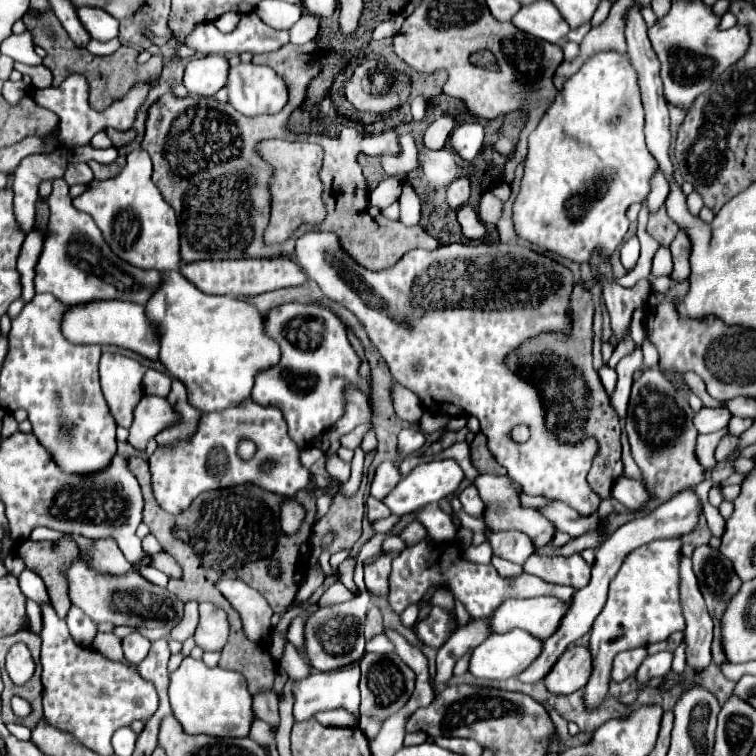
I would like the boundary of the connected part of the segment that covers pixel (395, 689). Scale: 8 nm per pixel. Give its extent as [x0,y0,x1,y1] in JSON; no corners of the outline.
[359,654,415,738]

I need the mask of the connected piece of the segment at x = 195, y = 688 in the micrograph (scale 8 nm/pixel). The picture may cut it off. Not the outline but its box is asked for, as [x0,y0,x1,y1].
[169,656,255,738]

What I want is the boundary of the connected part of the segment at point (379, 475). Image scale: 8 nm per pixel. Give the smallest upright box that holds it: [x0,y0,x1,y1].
[371,462,401,500]

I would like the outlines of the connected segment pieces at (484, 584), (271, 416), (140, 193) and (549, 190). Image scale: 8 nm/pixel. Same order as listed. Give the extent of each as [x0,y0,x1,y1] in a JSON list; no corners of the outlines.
[[389,542,573,618],[149,398,309,514],[73,150,179,270],[513,52,657,264]]

